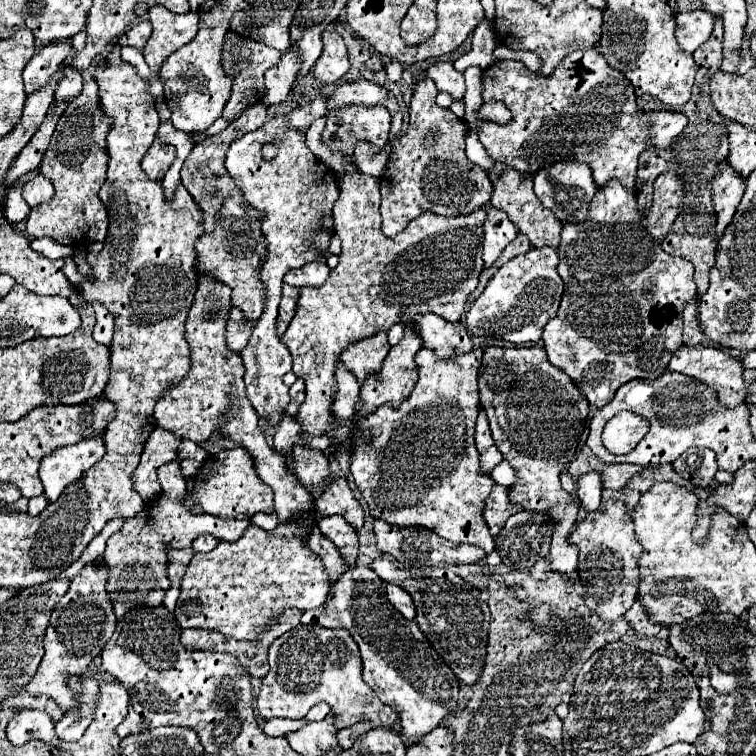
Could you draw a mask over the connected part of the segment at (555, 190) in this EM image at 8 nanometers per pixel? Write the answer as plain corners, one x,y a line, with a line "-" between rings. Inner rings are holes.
557,161
535,175
535,195
541,199
545,207
549,207
561,223
569,221
585,221
591,197
595,195
595,183
591,177
591,169
579,161

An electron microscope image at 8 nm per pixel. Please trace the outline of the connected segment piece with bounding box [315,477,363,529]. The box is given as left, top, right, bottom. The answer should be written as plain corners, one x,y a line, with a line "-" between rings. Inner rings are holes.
337,477
329,485
329,489
315,501
315,511
321,515
341,515
355,529
363,527
363,507
353,497
353,493
343,477

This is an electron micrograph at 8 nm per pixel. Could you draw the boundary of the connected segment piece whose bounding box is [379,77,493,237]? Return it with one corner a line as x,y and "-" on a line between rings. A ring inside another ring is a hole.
429,77
417,79
415,87
413,87
413,97
409,103
409,127
405,131
403,137
399,137
393,143
393,151
387,163
385,173
381,175
381,229
387,237
397,235
401,229
405,229
405,225
415,219
421,211
429,209
433,213
439,215
467,215
473,213
475,209
483,207
485,203
489,203
491,199
491,191
493,185
487,177
487,173
479,167
473,165
467,157
465,157
465,137
467,137
467,129
463,119
459,119
455,113
451,113
449,109
443,109
435,103
435,83

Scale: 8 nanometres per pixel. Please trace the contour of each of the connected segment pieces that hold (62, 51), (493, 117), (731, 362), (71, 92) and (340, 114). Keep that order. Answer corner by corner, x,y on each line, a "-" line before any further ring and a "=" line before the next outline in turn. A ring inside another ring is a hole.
61,39
55,43
49,43
43,47
25,67
23,71
23,81
25,81
25,93
33,93
39,87
43,87
51,75
61,67
61,63
67,59
71,53
71,43
69,39
=
487,101
487,103
483,103
481,109
479,109
479,115
481,115
481,119
485,119
485,121
497,121
499,125
509,123
513,119
509,107
503,105
501,101
=
681,345
671,361
669,361
669,369
671,371
677,371
677,373
683,373
683,375
689,375
689,377
695,377
711,387
717,389
717,395
719,395
719,401
725,405
725,407
735,407
739,403
745,401
745,383
743,383
743,377
741,377
741,363
731,357
729,353
717,349
717,347
705,347
705,345
=
67,69
65,77
61,79
61,83
55,89
55,101
71,101
81,93
81,89
83,89
81,73
77,73
73,69
=
343,105
327,111
323,141
351,157
355,143
361,139
367,139
375,149
381,149
389,139
389,127
391,115
383,105

